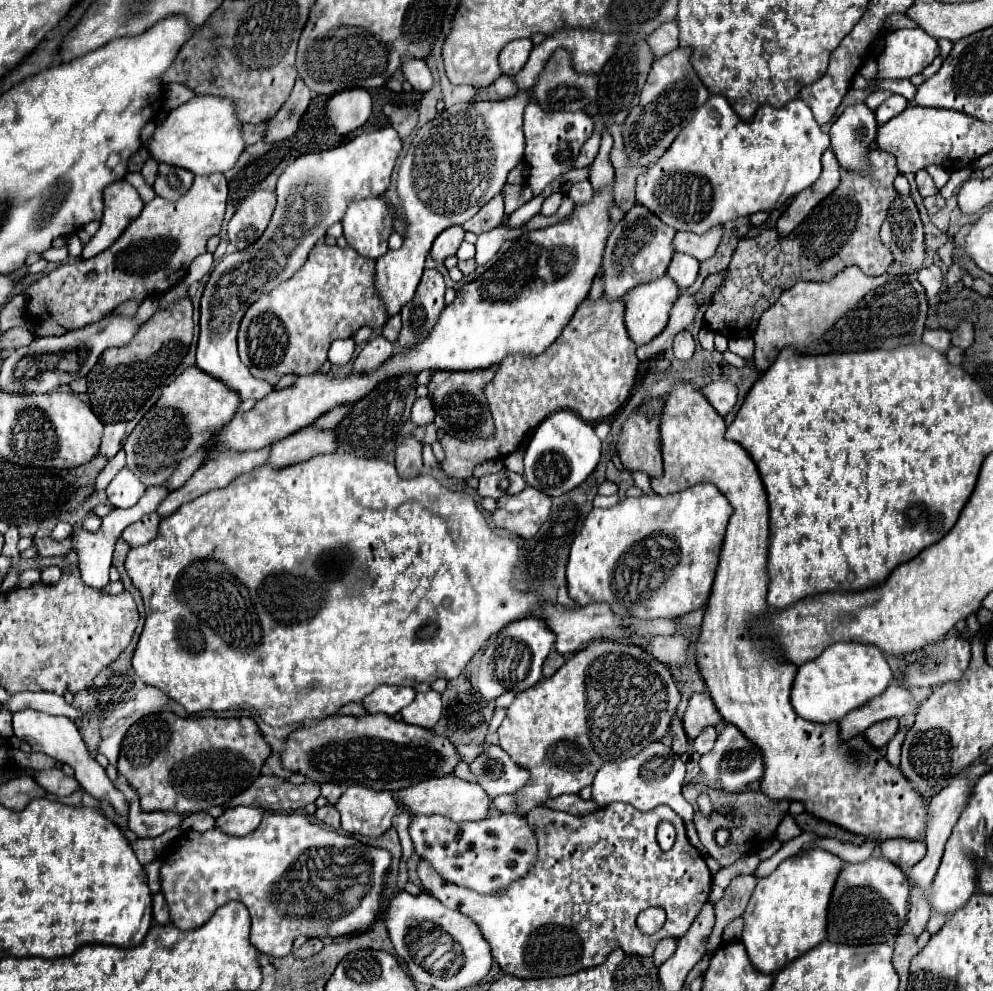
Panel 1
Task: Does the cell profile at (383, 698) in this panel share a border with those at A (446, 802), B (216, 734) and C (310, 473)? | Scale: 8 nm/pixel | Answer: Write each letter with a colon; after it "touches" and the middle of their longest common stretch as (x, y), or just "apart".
A: apart
B: apart
C: touches (385, 684)

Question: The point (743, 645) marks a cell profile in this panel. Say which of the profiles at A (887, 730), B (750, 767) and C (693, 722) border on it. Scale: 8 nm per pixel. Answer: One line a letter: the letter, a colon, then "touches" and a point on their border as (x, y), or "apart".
A: touches (870, 742)
B: touches (751, 742)
C: touches (716, 705)

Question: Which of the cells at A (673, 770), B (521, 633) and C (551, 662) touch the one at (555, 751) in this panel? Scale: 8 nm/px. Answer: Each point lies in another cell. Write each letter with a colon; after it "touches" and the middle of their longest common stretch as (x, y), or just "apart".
A: touches (622, 760)
B: touches (531, 687)
C: touches (556, 670)

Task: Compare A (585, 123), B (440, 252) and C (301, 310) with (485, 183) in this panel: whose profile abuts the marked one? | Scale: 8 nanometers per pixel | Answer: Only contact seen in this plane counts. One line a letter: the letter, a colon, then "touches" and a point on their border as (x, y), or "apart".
A: touches (523, 130)
B: touches (442, 232)
C: touches (376, 290)

